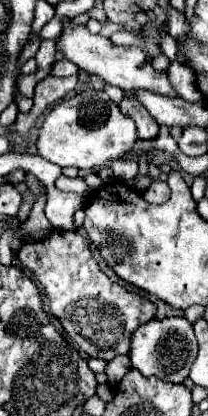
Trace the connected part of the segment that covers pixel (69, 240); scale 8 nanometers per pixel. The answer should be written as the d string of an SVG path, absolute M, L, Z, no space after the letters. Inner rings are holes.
M52 230L48 234L48 238L44 238L42 242L24 242L18 252L18 258L26 268L30 268L34 272L36 280L46 290L52 314L60 320L66 334L78 344L78 348L84 354L88 354L92 358L112 360L118 354L126 354L130 350L132 334L136 332L136 328L156 318L156 304L136 292L126 290L124 286L114 282L108 274L104 274L92 256L90 244L78 232Z

